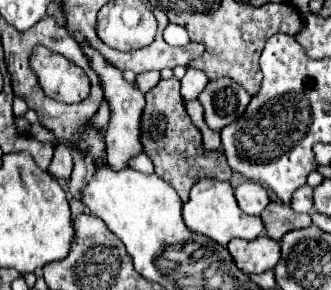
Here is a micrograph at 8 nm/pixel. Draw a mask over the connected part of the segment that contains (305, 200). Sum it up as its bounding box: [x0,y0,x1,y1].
[290,185,312,213]

